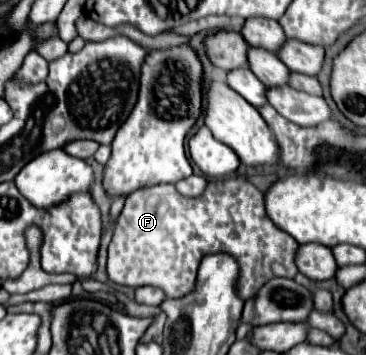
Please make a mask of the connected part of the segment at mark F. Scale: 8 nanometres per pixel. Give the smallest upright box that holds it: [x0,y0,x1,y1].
[108,176,300,300]

